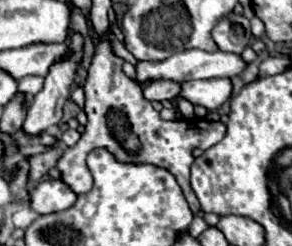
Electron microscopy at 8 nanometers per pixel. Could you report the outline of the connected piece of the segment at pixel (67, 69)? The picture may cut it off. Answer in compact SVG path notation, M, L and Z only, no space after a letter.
M79 33L71 35L69 47L73 51L73 57L69 61L59 61L51 67L49 75L45 77L43 89L33 97L27 109L23 131L29 137L39 137L45 129L59 125L63 117L63 105L69 99L71 85L75 81L75 71L81 59L81 49L83 49L83 39Z

